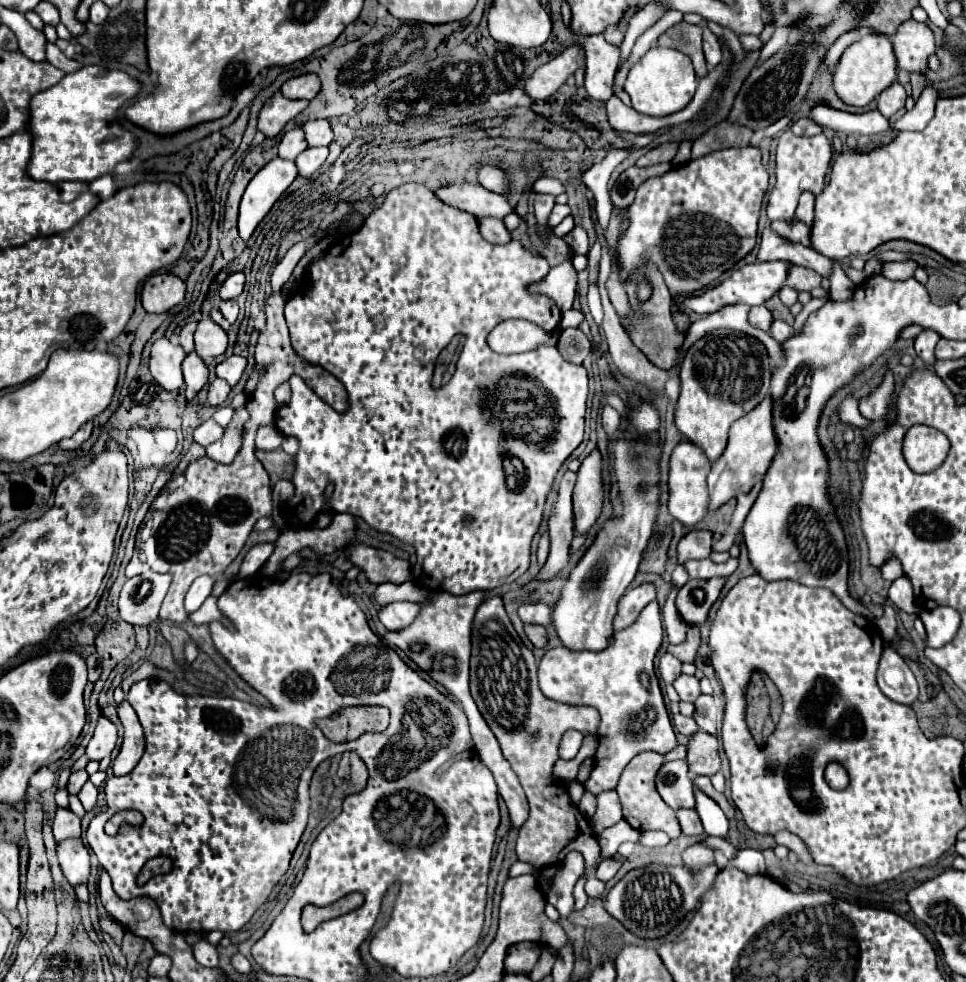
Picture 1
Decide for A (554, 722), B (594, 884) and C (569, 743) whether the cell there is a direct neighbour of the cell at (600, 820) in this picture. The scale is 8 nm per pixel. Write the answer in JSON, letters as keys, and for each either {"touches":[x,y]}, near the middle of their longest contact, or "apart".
{"A":{"touches":[592,829]},"B":"apart","C":"apart"}

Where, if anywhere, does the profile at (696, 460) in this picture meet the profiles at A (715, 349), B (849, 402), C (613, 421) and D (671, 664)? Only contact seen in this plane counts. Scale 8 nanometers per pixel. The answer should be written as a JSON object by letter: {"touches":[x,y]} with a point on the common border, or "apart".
{"A":{"touches":[699,447]},"B":"apart","C":"apart","D":"apart"}

